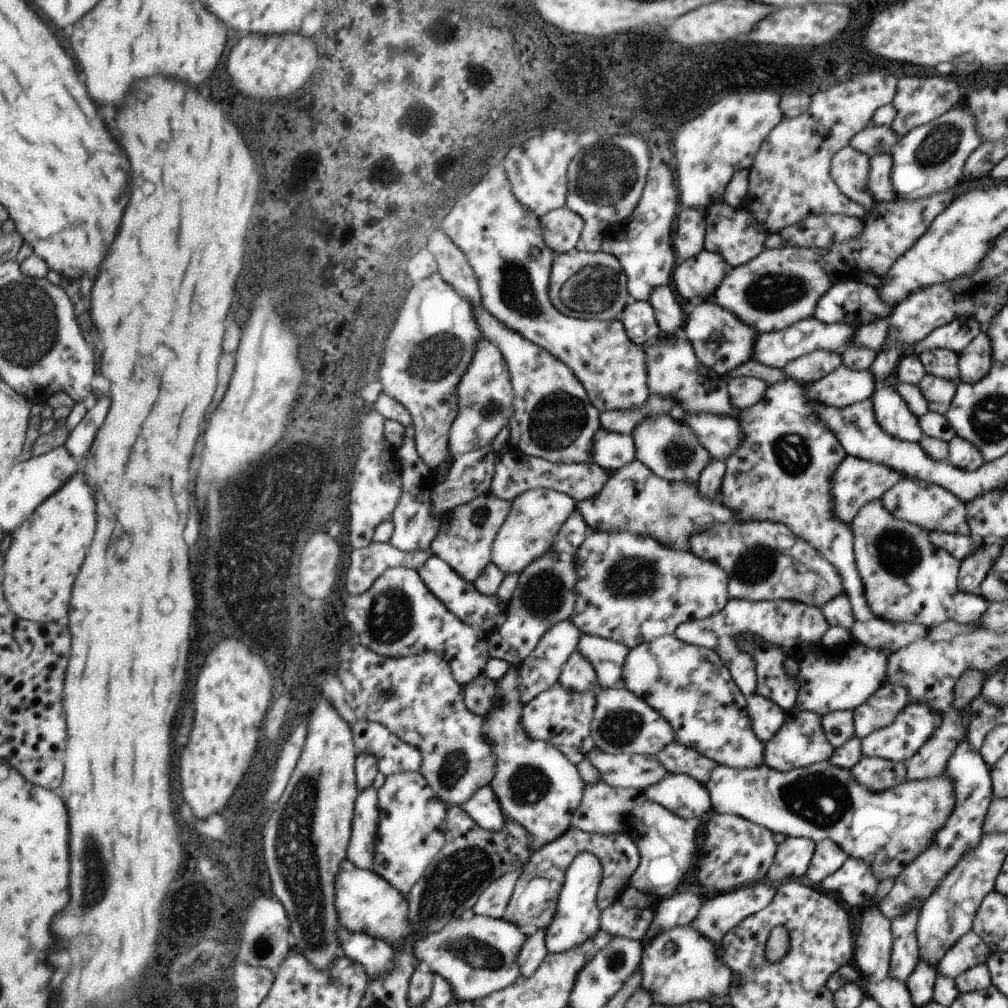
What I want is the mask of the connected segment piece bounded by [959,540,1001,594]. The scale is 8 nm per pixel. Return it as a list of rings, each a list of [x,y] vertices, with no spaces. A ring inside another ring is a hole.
[[[987,540],[983,542],[981,550],[977,554],[969,554],[969,558],[961,560],[961,572],[959,572],[959,592],[961,594],[973,594],[989,568],[995,564],[995,560],[1001,554],[1001,542]]]

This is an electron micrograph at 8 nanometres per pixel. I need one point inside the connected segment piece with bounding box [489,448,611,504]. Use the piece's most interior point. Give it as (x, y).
(515, 473)

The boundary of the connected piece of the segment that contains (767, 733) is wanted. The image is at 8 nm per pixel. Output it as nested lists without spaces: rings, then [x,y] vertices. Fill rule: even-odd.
[[[753,694],[747,698],[747,710],[753,736],[757,736],[757,742],[761,744],[771,742],[781,732],[781,726],[785,726],[785,712],[773,704],[773,700]]]

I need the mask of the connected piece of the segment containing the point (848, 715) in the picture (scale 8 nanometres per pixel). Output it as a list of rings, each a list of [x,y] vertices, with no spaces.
[[[851,710],[825,714],[825,716],[821,716],[819,726],[821,726],[821,732],[823,732],[825,740],[835,750],[839,746],[845,746],[845,742],[849,742],[849,738],[853,738],[853,734],[855,734],[855,716],[853,716]]]

